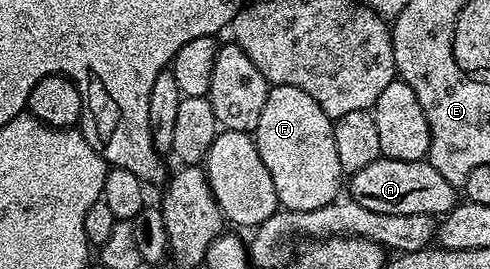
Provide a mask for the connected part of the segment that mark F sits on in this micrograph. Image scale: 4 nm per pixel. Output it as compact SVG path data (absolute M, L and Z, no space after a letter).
M274 85L265 97L265 106L261 109L261 121L257 121L257 129L253 133L257 153L261 153L261 161L265 161L265 169L269 169L269 177L273 177L273 189L277 189L280 208L288 211L308 211L321 209L321 205L329 205L340 198L339 186L344 186L345 176L341 169L341 161L337 158L337 141L335 140L335 124L333 120L309 97L309 93L301 93L301 89L293 89L293 85Z

